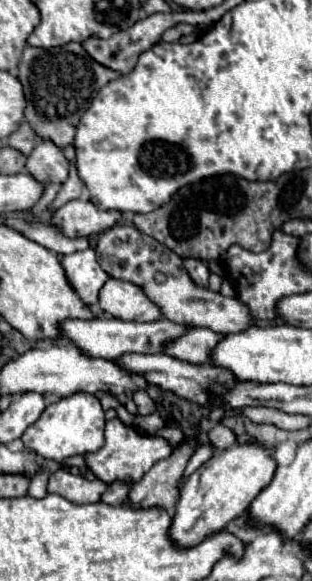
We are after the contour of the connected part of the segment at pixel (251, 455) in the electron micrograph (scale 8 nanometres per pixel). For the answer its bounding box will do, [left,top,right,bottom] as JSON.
[169,444,275,548]

